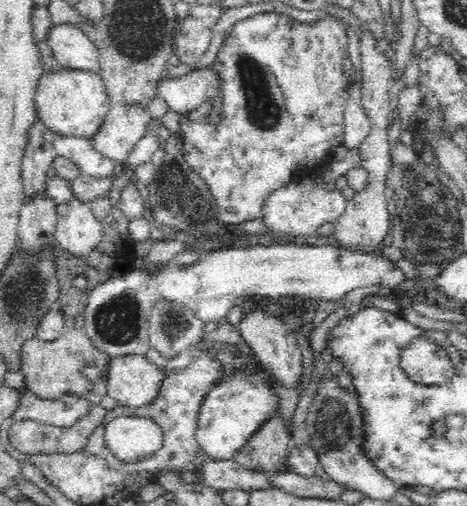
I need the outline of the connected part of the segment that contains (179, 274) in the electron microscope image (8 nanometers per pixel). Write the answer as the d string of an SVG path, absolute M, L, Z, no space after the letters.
M294 242L279 245L256 245L246 249L213 250L207 258L201 258L195 266L181 270L169 268L159 276L147 276L136 270L113 278L101 284L93 293L89 294L87 314L85 314L85 328L93 343L103 351L115 356L136 356L147 354L151 350L148 318L152 300L159 295L167 295L171 299L181 301L191 309L203 322L225 320L226 314L234 306L235 299L249 293L271 296L273 298L288 298L291 295L303 298L312 297L322 300L338 300L352 290L359 288L380 288L385 294L399 294L409 292L412 281L407 278L407 272L397 264L397 261L382 256L381 253L360 252L358 249L345 246L331 245L296 245Z

